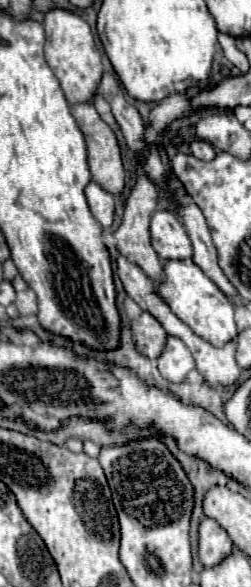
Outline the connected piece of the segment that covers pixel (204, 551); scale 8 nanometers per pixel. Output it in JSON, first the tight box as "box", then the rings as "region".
{"box":[198,518,234,568],"region":[[[204,518],[200,524],[200,546],[198,556],[206,568],[220,564],[230,552],[234,550],[234,542],[230,540],[228,532],[214,520]]]}

